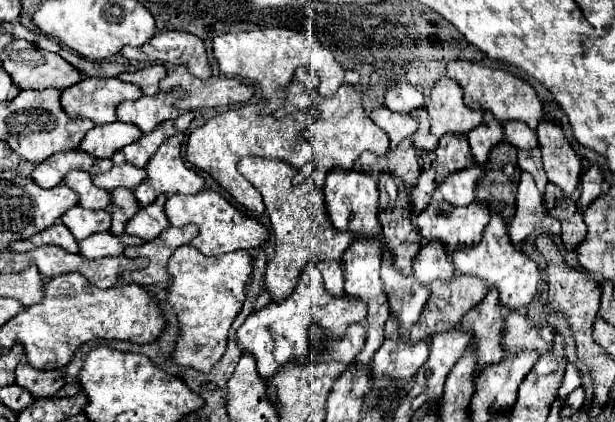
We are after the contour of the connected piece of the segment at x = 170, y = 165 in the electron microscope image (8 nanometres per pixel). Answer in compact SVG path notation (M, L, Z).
M178 133L170 139L166 139L154 157L146 165L146 181L134 189L134 195L140 205L150 205L156 201L160 193L172 195L172 193L184 193L194 195L204 189L204 179L190 171L180 155L184 135Z

